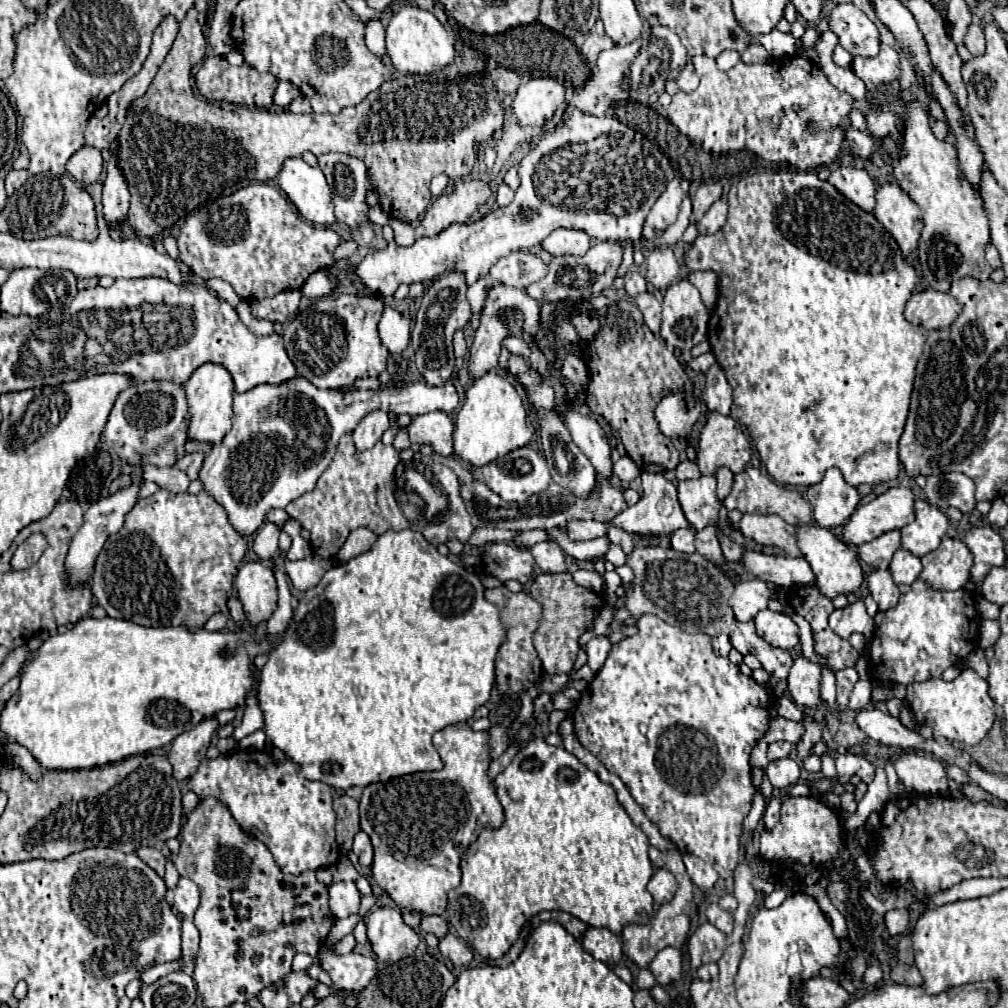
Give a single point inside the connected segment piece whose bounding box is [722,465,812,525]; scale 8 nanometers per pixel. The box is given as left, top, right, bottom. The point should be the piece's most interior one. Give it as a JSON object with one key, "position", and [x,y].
{"position":[752,492]}

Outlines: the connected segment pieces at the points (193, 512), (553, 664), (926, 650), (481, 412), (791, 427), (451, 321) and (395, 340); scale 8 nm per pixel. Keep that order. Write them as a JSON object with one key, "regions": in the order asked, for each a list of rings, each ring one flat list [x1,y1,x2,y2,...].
{"regions":[[[160,487,154,495,146,497,146,499,140,499,132,511,126,515,126,521,124,521,124,527,110,535,108,541,104,543,104,549,100,551,98,559,96,559,96,567,94,567,94,575,92,575,92,593,94,597,98,599,98,605,104,607,104,611,108,613,108,617,114,617,114,619,126,619,126,621,134,621,138,625,144,625,144,627,168,627,168,625,186,625,188,629,200,629,204,627,204,623,216,613,216,611,222,611,226,613,226,601,228,597,232,595,232,583,234,583,234,575,238,571,238,565,242,563,244,559,244,553,246,553,246,539,242,535,238,535,238,531,234,531,234,527,230,527,230,521,228,521,228,515,226,515,226,509,212,497,212,495,206,495,206,491,200,491,196,495,192,493,172,493,164,487]],[[540,573,534,577,530,585,530,595,542,605,544,613,538,623,538,629,534,631,534,649,544,665,544,671,554,673,570,673,576,661,578,653,578,639,580,635,594,623,594,617,598,615,602,603,602,597,598,597,594,591,586,587,578,587,572,581,570,573]],[[916,579,908,593,900,595,896,607,882,613,880,625,870,641,870,677,882,683,914,683,938,679,944,669,962,661,978,635,980,615,970,591,940,591]],[[496,369,474,379,466,391,466,401,456,415,454,451,462,461,472,465,486,465,498,457,504,457,512,449,528,445,532,439,532,427,526,425,526,409,512,381]],[[814,171,757,173,742,177,730,187,727,201,726,225,716,235,698,235,696,241,688,247,684,263,690,271,714,271,718,275,718,303,708,321,708,341,716,363,722,367,728,383,734,389,730,415,738,417,738,421,748,429,768,473,778,483,810,487,814,483,820,483,822,475,830,467,838,467,844,475,844,481,852,487,858,487,862,483,880,485,884,481,896,479,900,471,898,441,908,415,916,363,926,341,926,331,916,329,902,315,904,305,916,285,914,269,902,259,900,247,896,245,894,237,878,223,872,213,866,213,858,205,848,201,828,181,820,181]],[[450,271,448,275,440,275,428,293,422,299,422,305,414,319,412,329,412,347,416,351,416,367,424,375,426,383,440,385,454,371,454,349,452,335,462,329,470,321,470,305,466,299,466,281,462,279,462,271]],[[388,307,380,319,378,325,380,331,380,339,382,343,388,347,388,351,394,353,402,353,408,347,410,341,410,321,404,319,396,309]]]}

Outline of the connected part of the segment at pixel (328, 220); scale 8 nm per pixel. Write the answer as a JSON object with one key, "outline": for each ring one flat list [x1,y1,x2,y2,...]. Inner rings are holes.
{"outline":[[300,157,288,159,278,175,278,185,308,223,318,227,336,223,332,193,318,167,310,167]]}

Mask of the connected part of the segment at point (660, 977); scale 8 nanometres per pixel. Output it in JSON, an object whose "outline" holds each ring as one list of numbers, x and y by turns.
{"outline":[[666,947,654,957,654,961,648,965,648,969,660,985,668,985,672,981,678,981,680,971,682,971,682,955,678,949]]}

